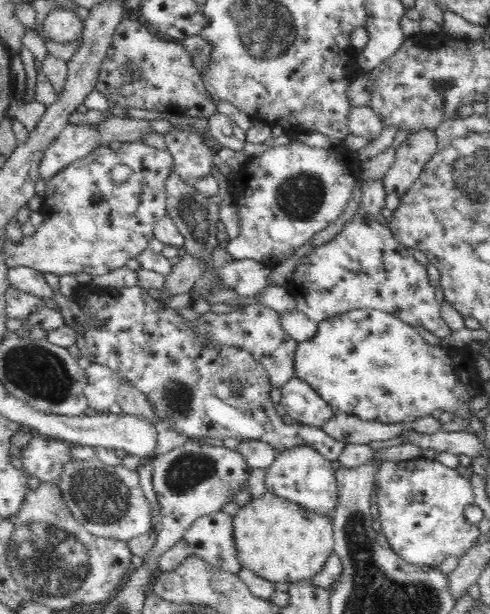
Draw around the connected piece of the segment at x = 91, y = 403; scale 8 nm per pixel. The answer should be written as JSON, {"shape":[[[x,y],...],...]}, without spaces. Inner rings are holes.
{"shape":[[[91,363],[86,368],[86,375],[88,383],[84,394],[88,399],[88,406],[99,413],[109,413],[111,406],[117,403],[117,373],[104,364]]]}

